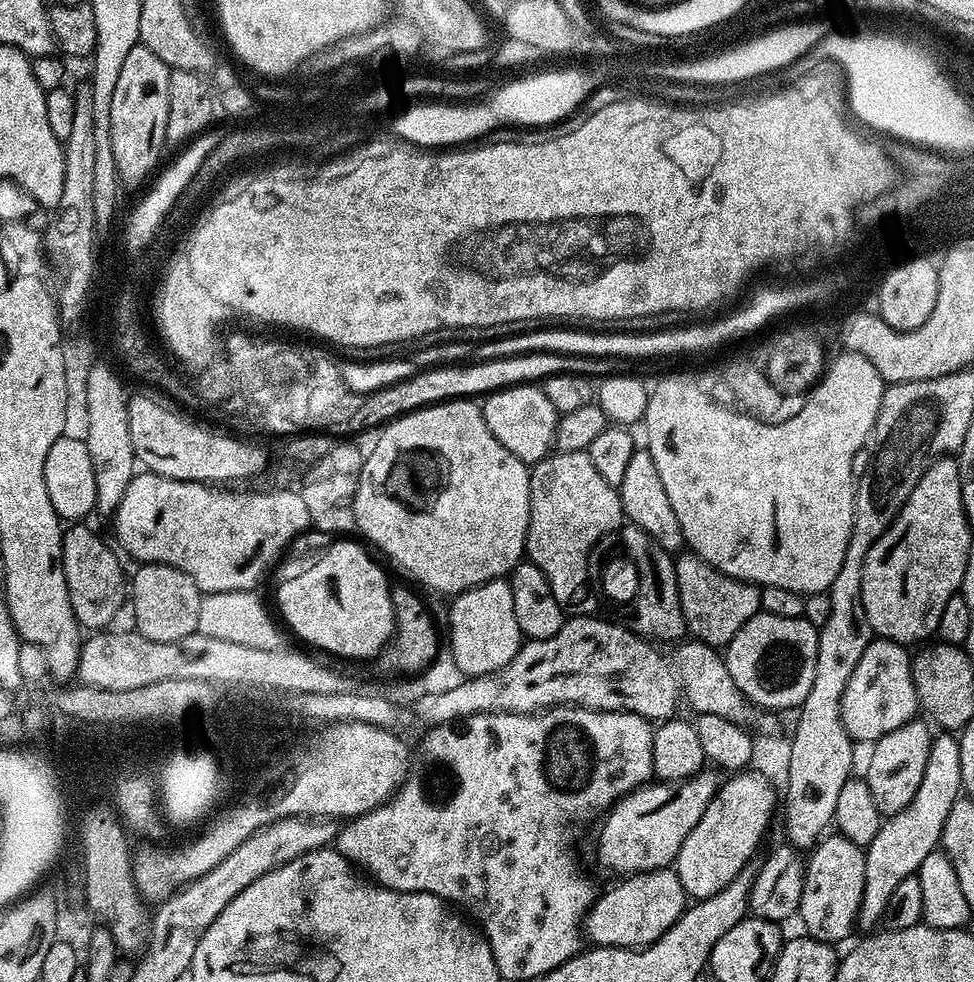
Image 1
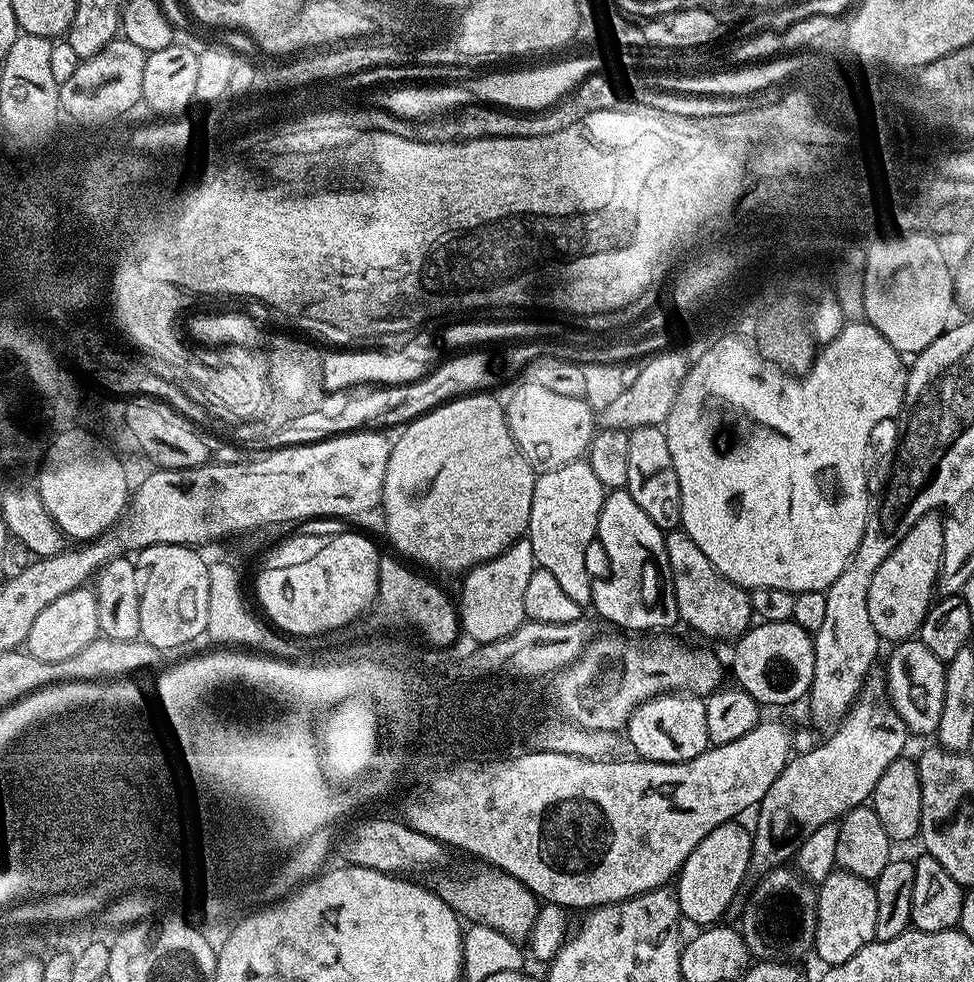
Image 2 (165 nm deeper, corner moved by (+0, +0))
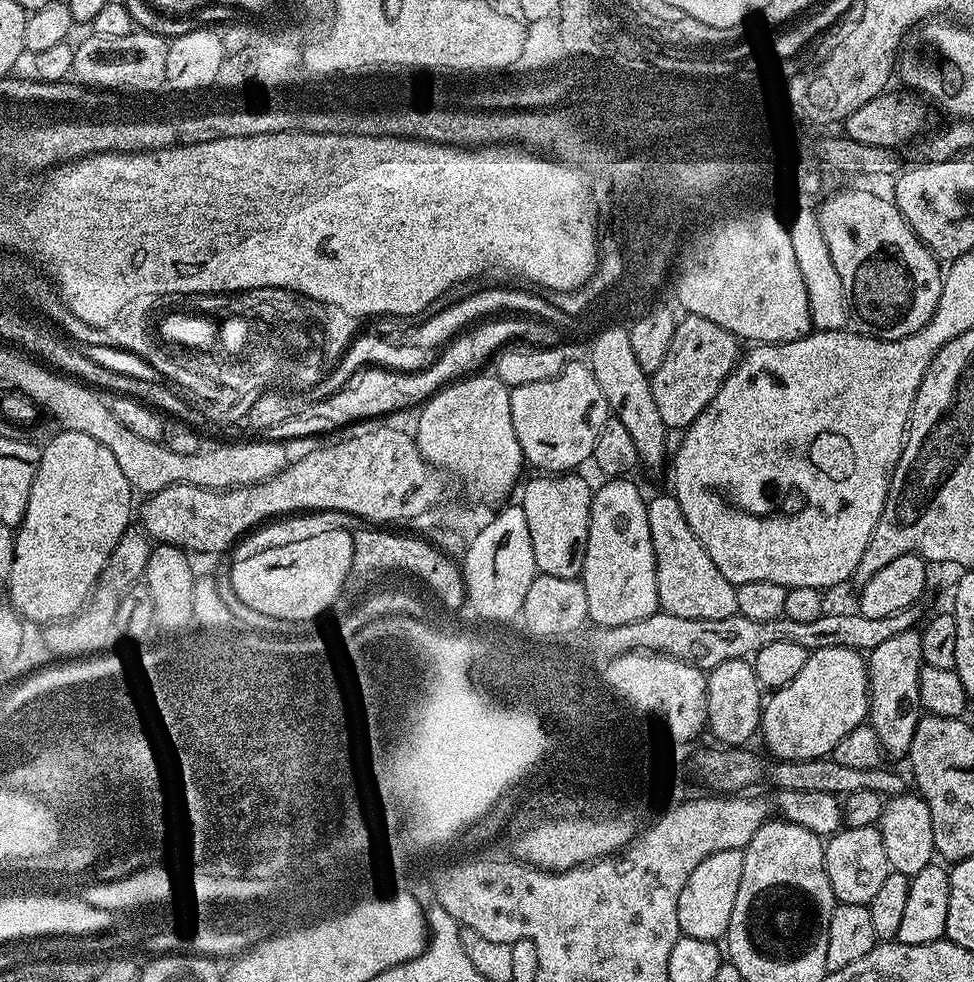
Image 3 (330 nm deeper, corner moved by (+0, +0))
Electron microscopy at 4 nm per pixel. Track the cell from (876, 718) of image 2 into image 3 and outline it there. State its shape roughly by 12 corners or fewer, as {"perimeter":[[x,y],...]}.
{"perimeter":[[921,633],[867,653],[870,725],[903,757],[922,715]]}

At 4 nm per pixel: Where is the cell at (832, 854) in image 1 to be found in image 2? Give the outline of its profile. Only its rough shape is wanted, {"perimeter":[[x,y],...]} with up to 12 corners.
{"perimeter":[[839,870],[817,891],[824,966],[876,939],[876,886]]}

